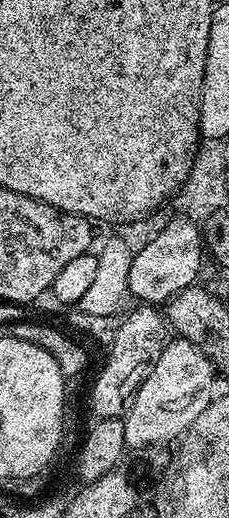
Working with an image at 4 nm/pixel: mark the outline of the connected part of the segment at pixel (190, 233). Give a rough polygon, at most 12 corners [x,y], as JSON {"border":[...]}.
{"border":[[171,218],[134,253],[127,286],[166,304],[200,281],[200,227]]}

